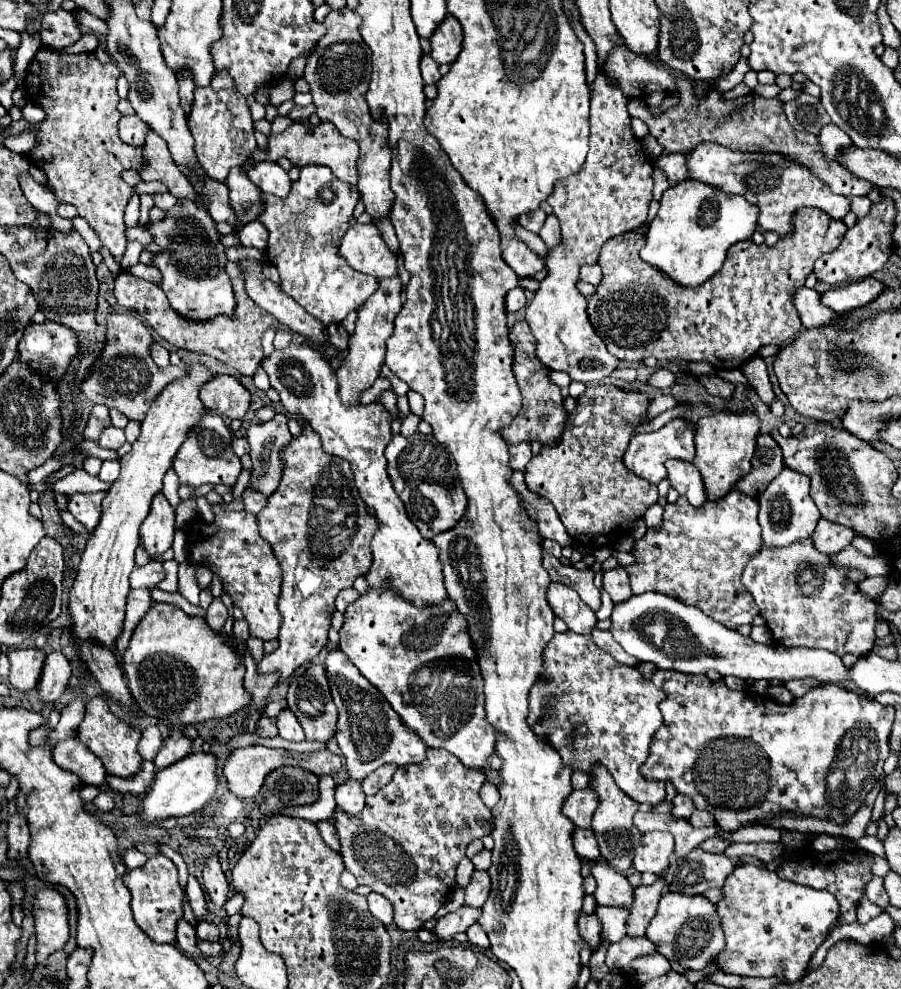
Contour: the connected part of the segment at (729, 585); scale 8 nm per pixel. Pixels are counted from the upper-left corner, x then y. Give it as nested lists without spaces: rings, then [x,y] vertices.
[[[730,490],[726,496],[722,496],[716,502],[706,502],[702,508],[690,506],[686,498],[678,498],[674,504],[664,506],[664,518],[660,528],[650,528],[640,540],[634,542],[634,558],[636,562],[626,566],[626,572],[630,576],[632,594],[644,594],[644,592],[660,592],[672,598],[678,598],[680,602],[688,606],[696,606],[706,616],[720,618],[720,614],[730,612],[732,622],[726,624],[728,628],[738,628],[740,624],[752,624],[754,616],[758,614],[758,606],[750,592],[742,586],[740,576],[746,566],[746,562],[760,550],[762,538],[760,538],[760,524],[758,524],[758,502],[738,490]]]

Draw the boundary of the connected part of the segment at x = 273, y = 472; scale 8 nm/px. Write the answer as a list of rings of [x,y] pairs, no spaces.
[[[278,412],[270,422],[256,424],[246,430],[252,456],[252,482],[266,496],[278,486],[278,474],[282,474],[282,460],[278,458],[280,448],[290,442],[292,434],[288,430],[286,414]]]

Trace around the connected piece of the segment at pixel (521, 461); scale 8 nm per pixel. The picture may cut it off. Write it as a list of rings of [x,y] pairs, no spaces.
[[[520,442],[520,444],[510,444],[508,446],[508,454],[510,454],[510,466],[514,470],[524,470],[526,464],[532,458],[532,450],[530,450],[530,442]]]

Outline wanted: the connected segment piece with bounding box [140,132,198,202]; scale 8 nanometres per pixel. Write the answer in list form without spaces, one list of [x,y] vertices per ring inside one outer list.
[[[150,132],[146,136],[144,150],[146,150],[146,160],[150,162],[150,166],[146,166],[146,170],[140,170],[143,181],[164,182],[170,188],[172,196],[186,198],[186,200],[192,200],[192,202],[198,200],[198,194],[194,192],[194,186],[178,170],[178,166],[174,166],[174,160],[170,158],[170,152],[166,148],[166,142],[158,134]]]

